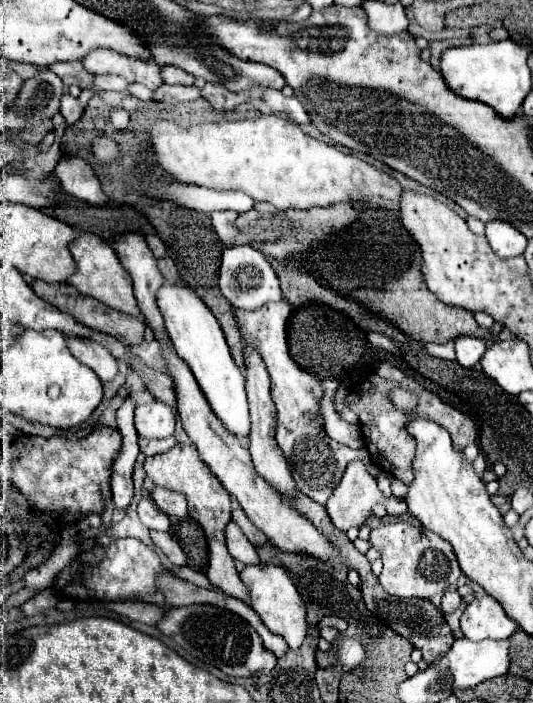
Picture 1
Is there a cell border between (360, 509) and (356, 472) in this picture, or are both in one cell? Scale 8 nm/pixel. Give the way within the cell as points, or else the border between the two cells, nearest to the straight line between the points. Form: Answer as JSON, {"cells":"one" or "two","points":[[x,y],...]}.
{"cells":"one","points":[[367,490]]}

